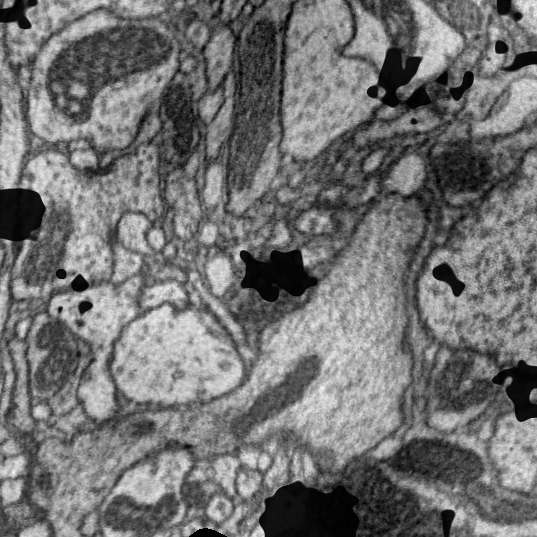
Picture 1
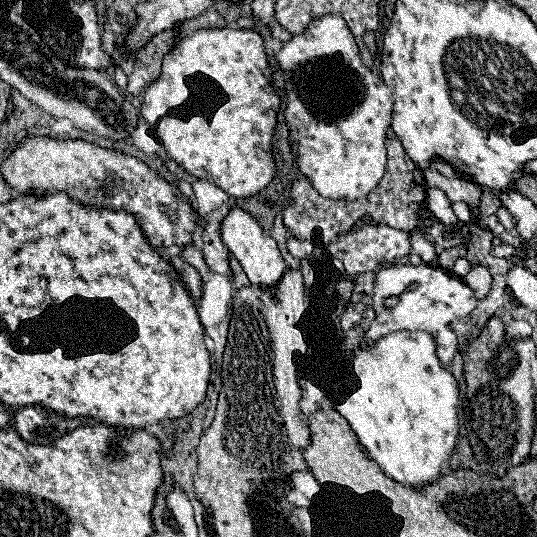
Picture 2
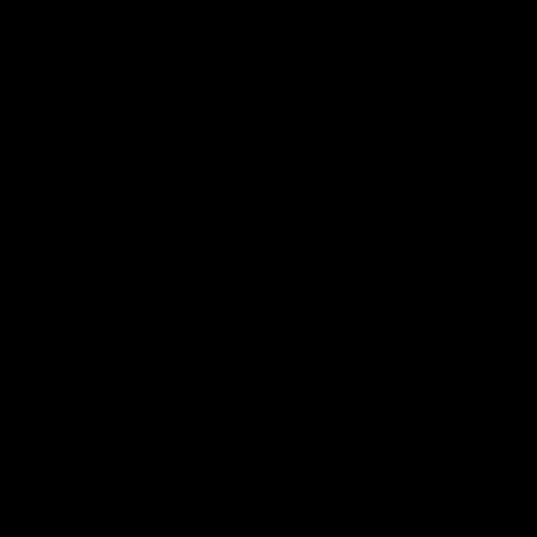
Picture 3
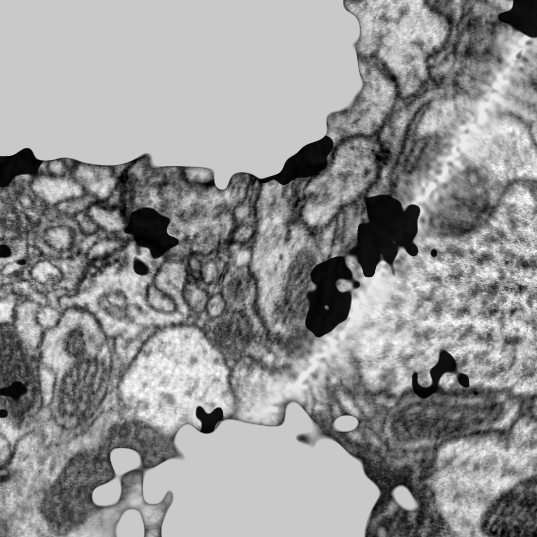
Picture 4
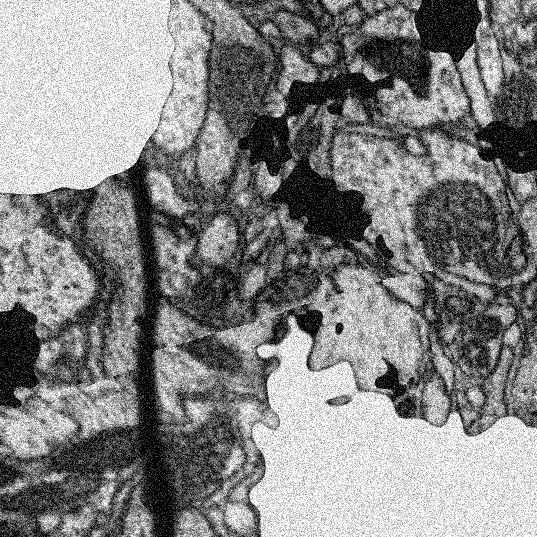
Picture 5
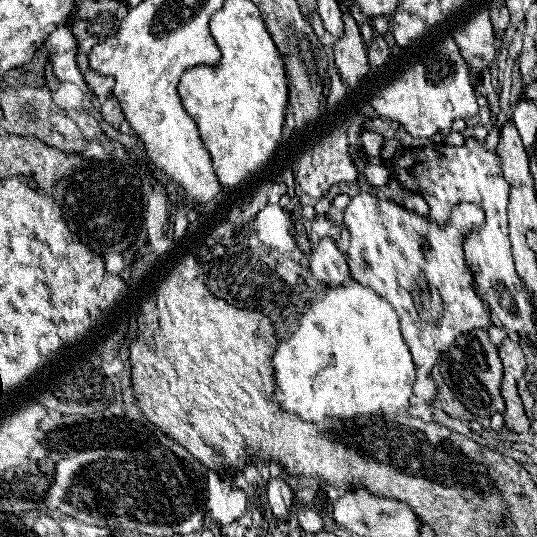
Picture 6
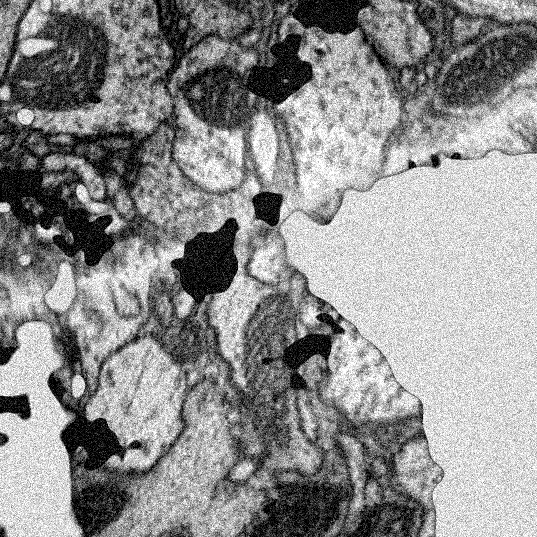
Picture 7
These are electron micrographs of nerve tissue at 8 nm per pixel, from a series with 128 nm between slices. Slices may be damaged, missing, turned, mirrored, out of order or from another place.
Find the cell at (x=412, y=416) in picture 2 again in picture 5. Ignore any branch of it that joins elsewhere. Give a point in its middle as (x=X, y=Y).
(x=368, y=342)

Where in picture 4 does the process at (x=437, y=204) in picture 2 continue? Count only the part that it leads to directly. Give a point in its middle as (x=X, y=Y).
(x=101, y=249)

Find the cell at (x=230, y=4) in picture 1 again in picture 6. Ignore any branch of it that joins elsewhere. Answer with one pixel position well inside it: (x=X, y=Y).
(x=330, y=12)

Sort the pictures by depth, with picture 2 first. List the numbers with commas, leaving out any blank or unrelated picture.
2, 7, 4, 6, 1, 5

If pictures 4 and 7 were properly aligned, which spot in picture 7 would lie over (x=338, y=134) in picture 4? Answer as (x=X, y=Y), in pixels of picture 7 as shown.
(x=344, y=157)

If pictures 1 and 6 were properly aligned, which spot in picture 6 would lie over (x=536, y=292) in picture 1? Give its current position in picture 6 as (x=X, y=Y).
(x=27, y=329)

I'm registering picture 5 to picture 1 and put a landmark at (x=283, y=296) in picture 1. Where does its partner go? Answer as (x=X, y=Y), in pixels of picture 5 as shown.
(x=209, y=322)

